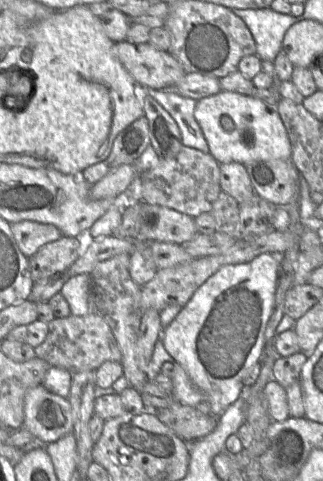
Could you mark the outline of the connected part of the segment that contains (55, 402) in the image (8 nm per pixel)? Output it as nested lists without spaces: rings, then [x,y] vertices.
[[[43,384],[30,388],[24,398],[23,427],[44,444],[73,432],[68,398],[49,391]]]

